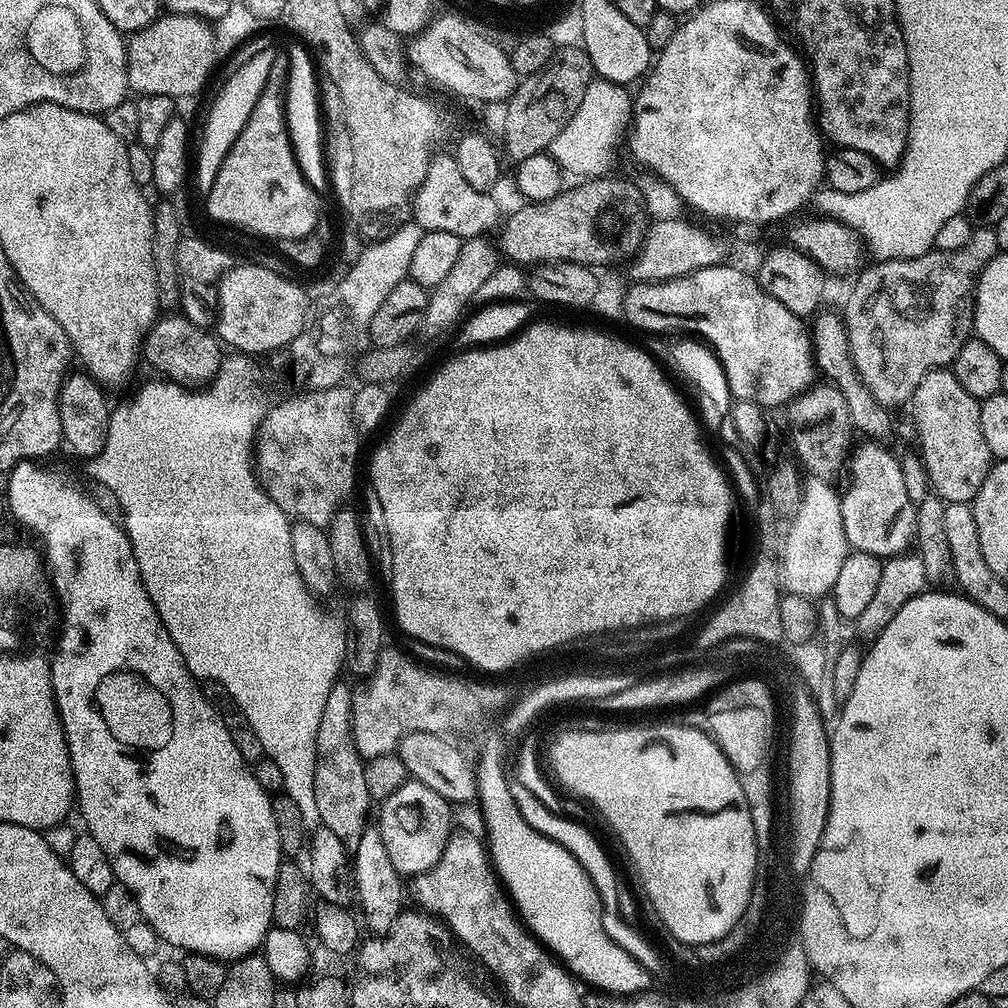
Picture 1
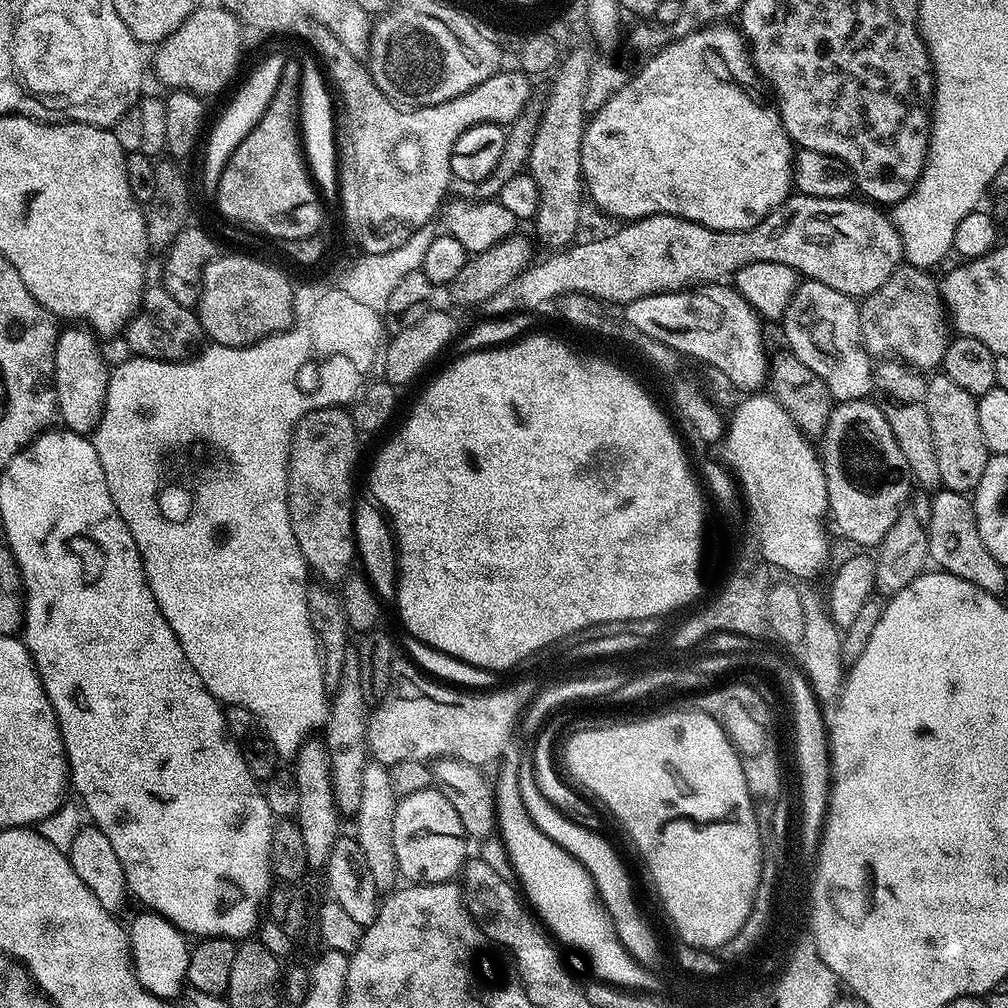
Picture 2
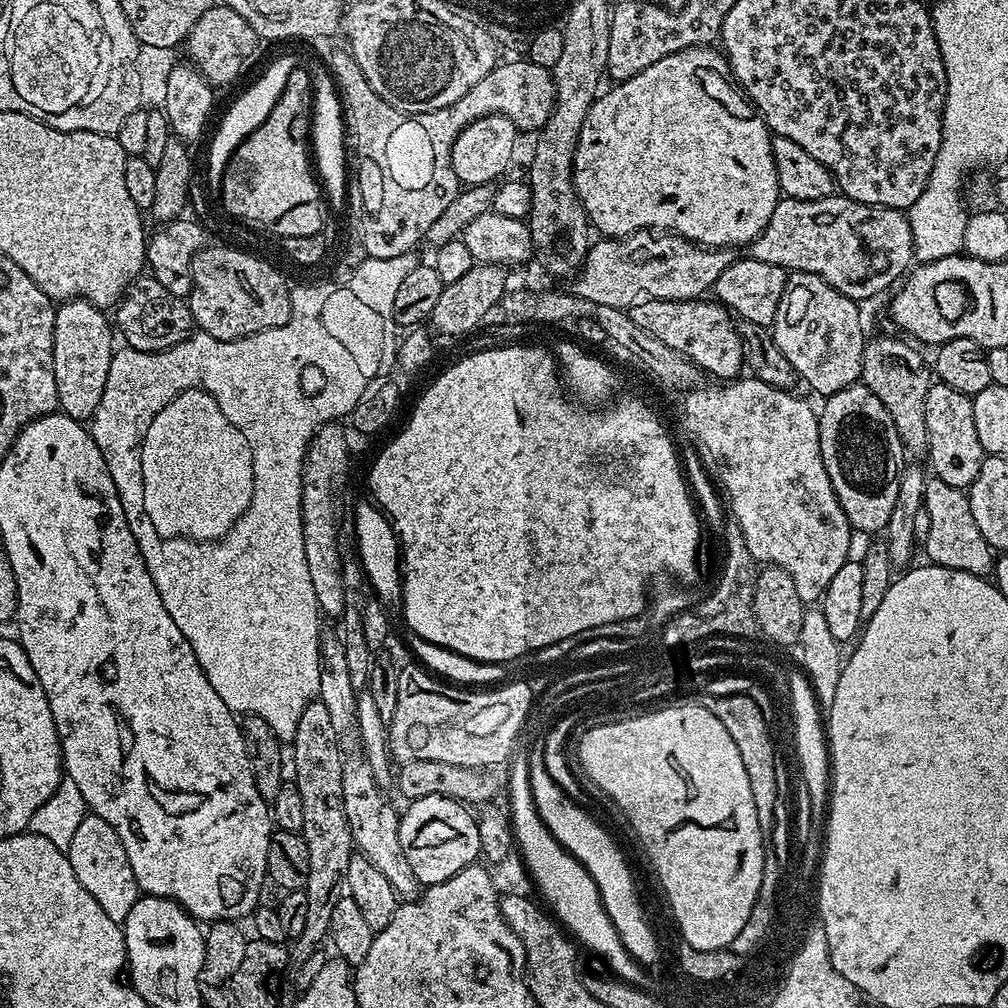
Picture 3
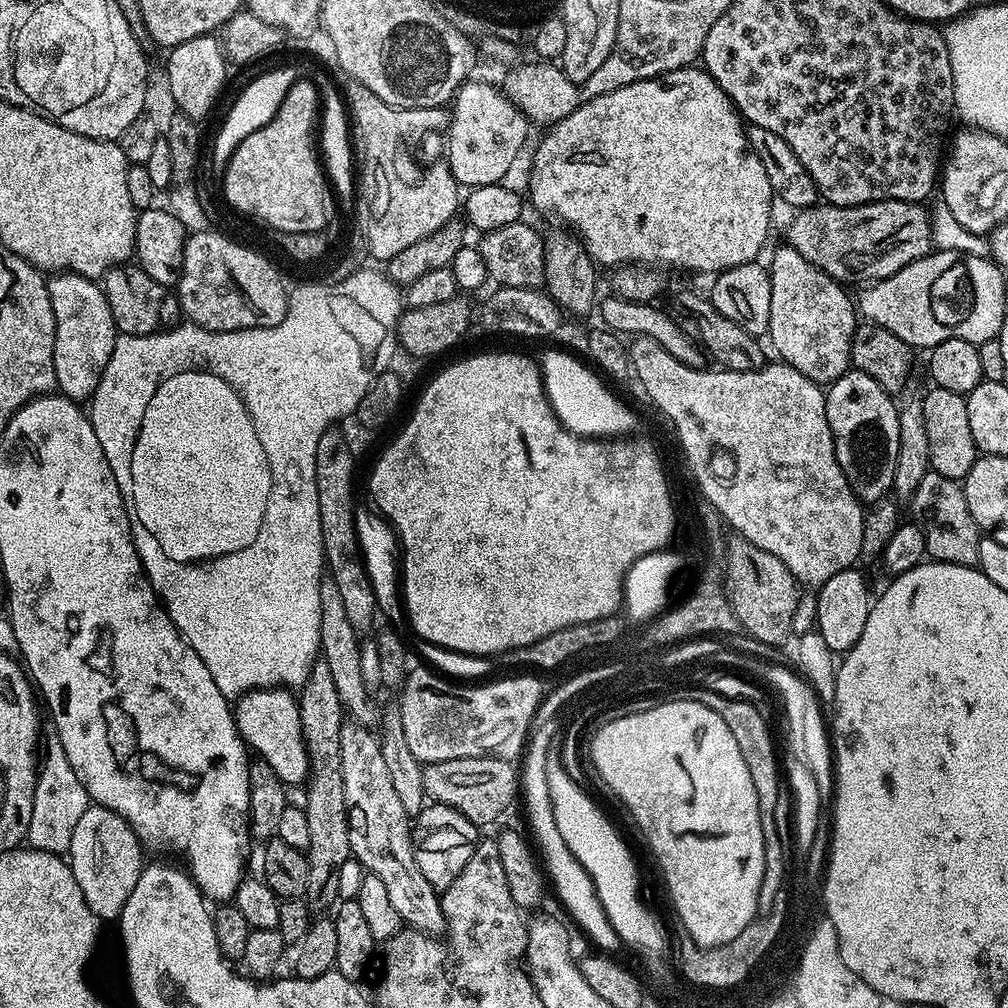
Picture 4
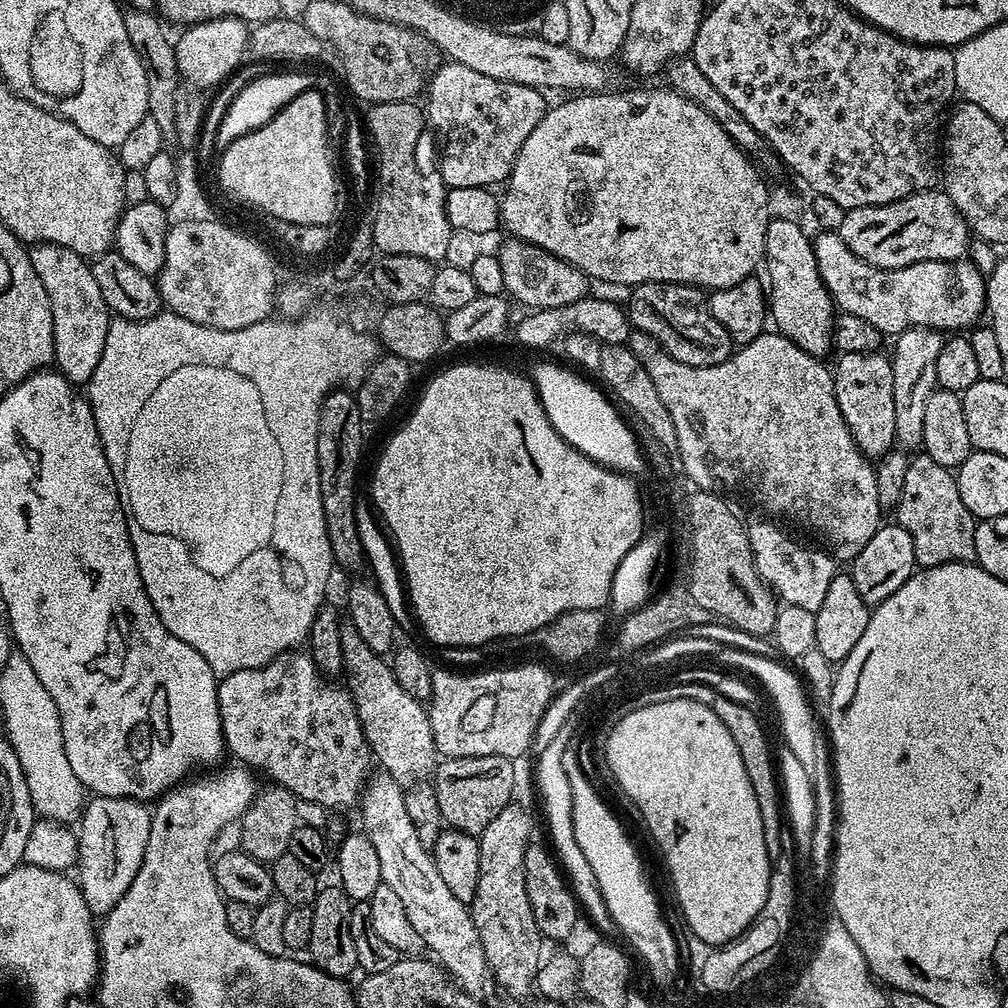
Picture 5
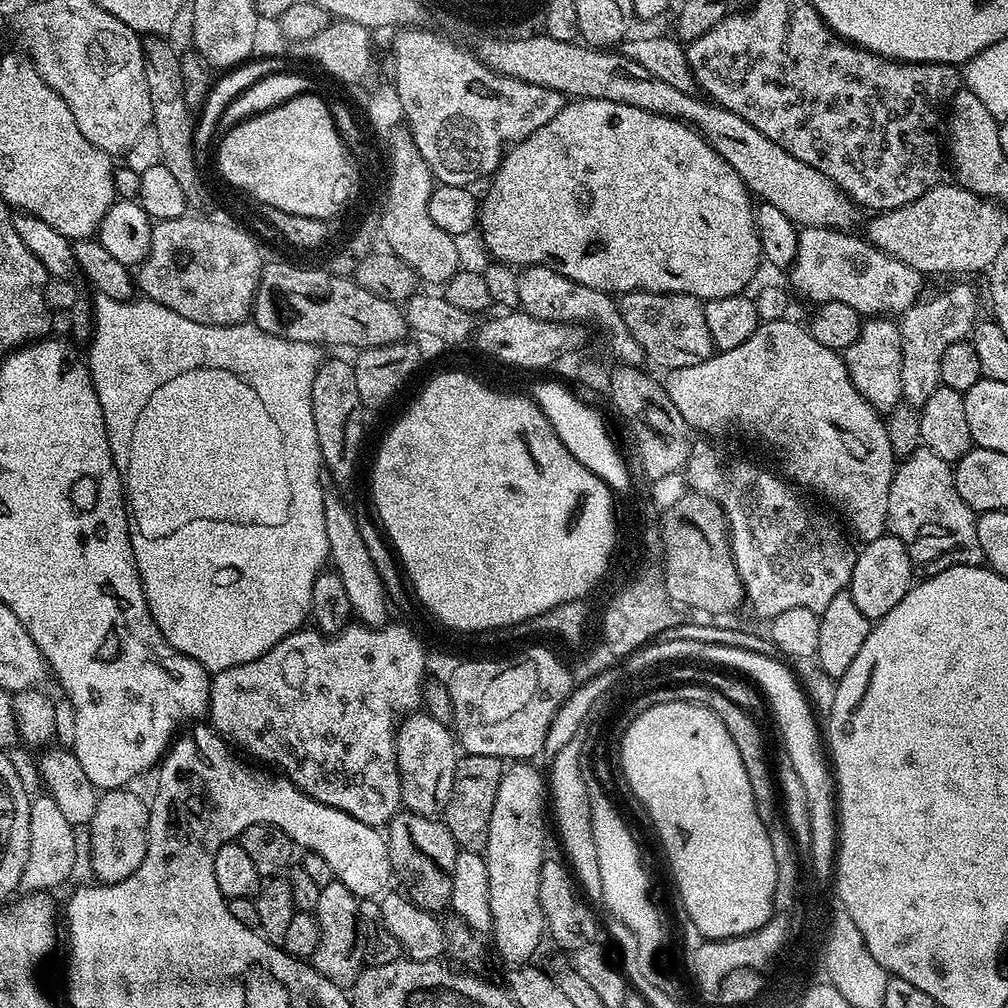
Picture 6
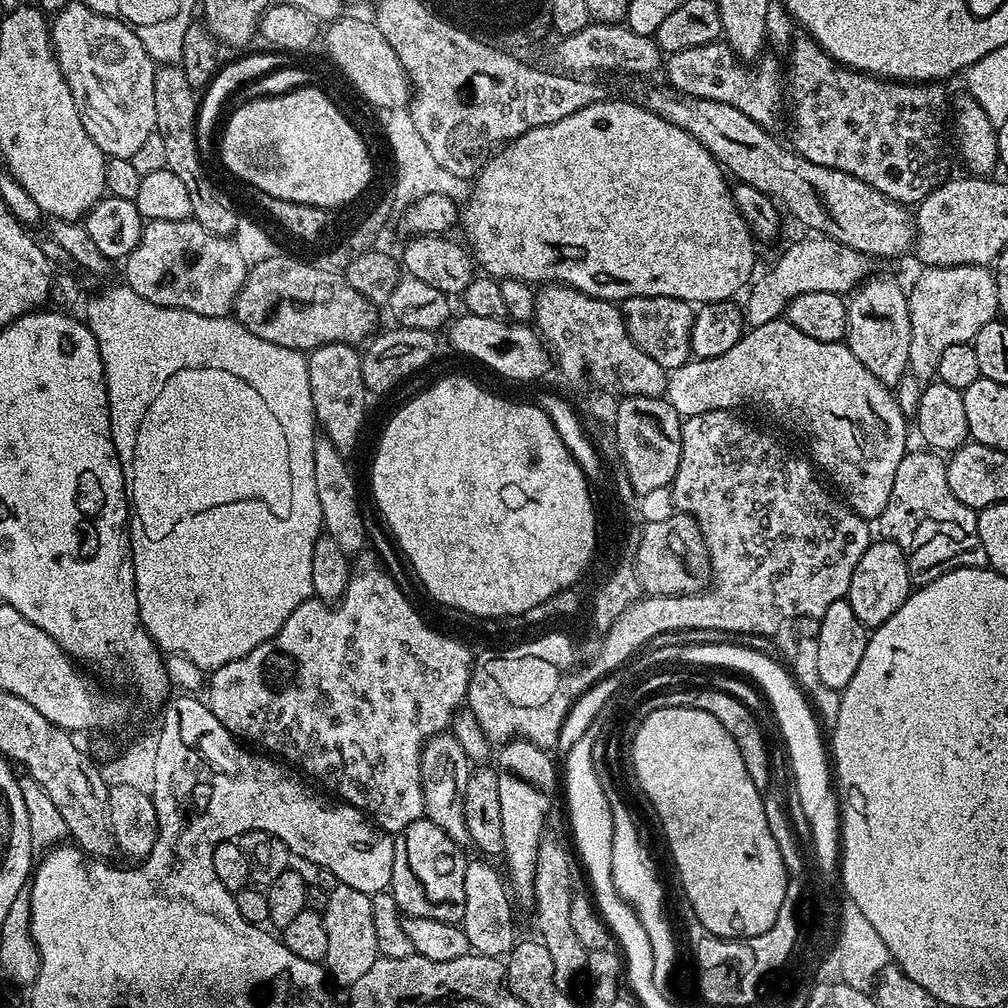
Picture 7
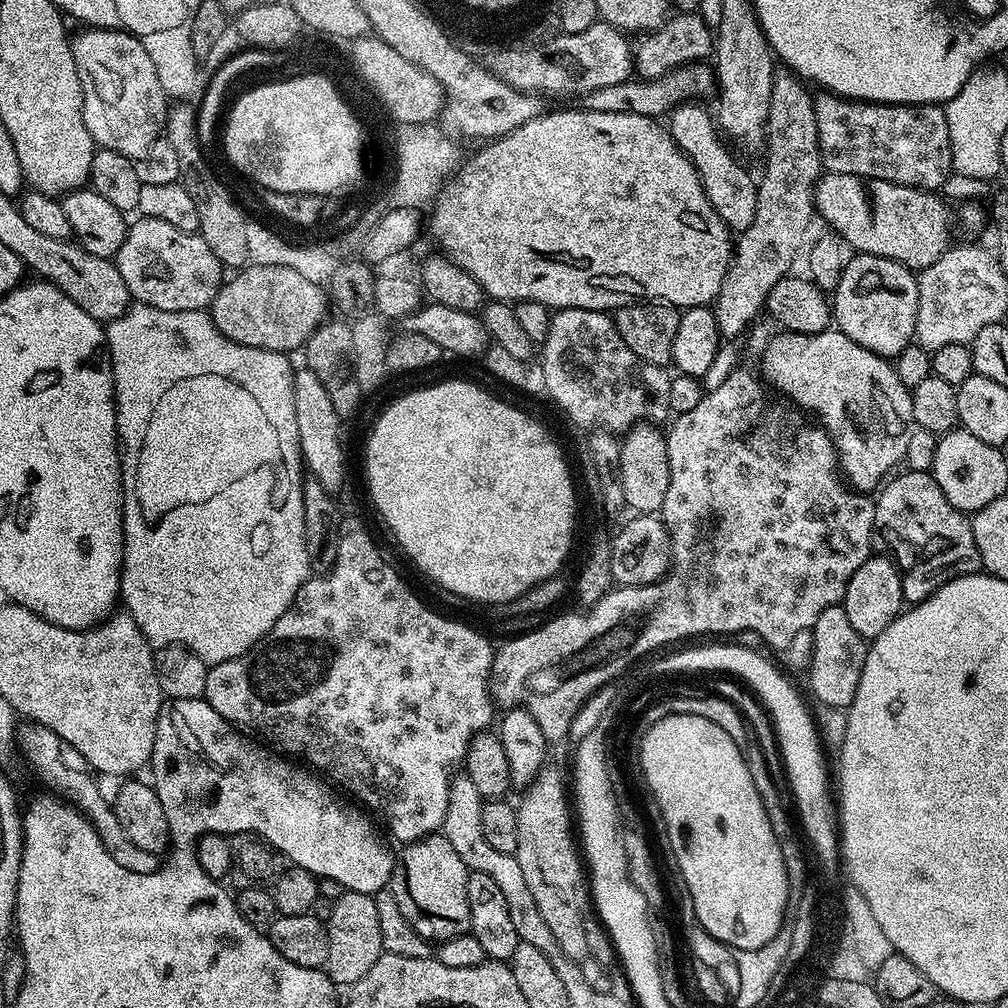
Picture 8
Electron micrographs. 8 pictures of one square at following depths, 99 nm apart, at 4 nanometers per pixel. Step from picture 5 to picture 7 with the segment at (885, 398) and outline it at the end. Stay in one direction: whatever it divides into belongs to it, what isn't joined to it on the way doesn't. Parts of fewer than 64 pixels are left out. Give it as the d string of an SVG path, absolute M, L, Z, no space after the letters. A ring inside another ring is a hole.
M877 275L869 278L851 293L848 306L848 334L846 343L849 350L878 378L878 382L895 386L909 371L910 358L910 310L908 294L892 280Z

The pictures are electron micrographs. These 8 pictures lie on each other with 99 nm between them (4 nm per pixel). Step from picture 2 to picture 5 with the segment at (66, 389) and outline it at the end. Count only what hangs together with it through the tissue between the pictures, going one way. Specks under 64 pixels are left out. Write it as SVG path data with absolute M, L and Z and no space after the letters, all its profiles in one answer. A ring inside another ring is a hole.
M36 242L28 248L28 257L34 266L34 274L42 278L42 287L50 298L50 314L54 322L54 364L61 376L65 376L74 386L87 385L94 374L102 350L106 350L106 330L110 313L106 306L106 298L102 298L102 290L98 290L98 282L94 279L91 263L66 246L58 246L47 242Z

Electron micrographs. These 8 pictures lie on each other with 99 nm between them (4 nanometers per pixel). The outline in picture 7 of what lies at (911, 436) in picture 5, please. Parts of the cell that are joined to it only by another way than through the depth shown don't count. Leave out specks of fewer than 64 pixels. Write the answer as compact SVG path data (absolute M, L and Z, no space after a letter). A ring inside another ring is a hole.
M983 264L966 266L925 267L907 289L910 310L910 358L911 375L921 382L936 376L938 358L946 346L958 346L971 342L986 322L997 319L1000 311L998 286L991 267Z

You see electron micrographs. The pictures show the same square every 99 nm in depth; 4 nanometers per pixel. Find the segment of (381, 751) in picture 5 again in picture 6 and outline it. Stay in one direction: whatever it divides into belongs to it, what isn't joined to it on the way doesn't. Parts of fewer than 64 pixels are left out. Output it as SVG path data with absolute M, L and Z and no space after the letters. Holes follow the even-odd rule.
M412 714L408 720L399 725L394 737L396 742L396 767L400 770L400 797L405 809L423 816L439 817L444 807L450 802L450 794L454 790L454 774L458 759L458 741L453 729L447 724L438 722L427 714Z

